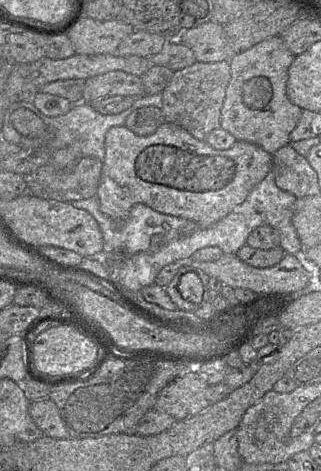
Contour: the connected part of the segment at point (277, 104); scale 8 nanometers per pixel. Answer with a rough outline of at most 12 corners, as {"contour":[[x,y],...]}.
{"contour":[[280,36],[229,59],[220,128],[269,154],[302,113]]}

